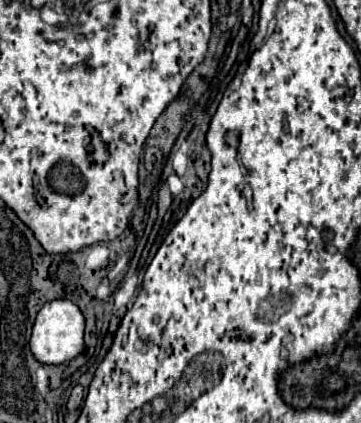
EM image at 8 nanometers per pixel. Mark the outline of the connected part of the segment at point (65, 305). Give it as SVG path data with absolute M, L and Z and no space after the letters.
M53 299L53 301L45 303L37 313L29 347L39 363L61 365L83 353L83 349L85 349L83 333L85 333L85 317L83 317L81 309L69 299Z

